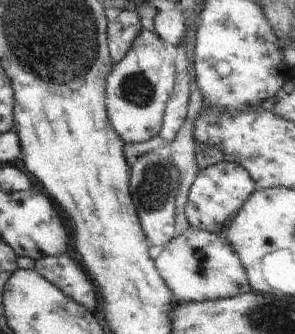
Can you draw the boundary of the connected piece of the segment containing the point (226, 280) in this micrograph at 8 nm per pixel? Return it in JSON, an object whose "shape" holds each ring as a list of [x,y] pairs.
{"shape":[[[190,226],[183,234],[174,237],[163,248],[153,251],[153,255],[156,268],[168,288],[173,292],[175,302],[227,299],[249,293],[252,290],[241,258],[235,253],[234,247],[222,233],[207,233]]]}

